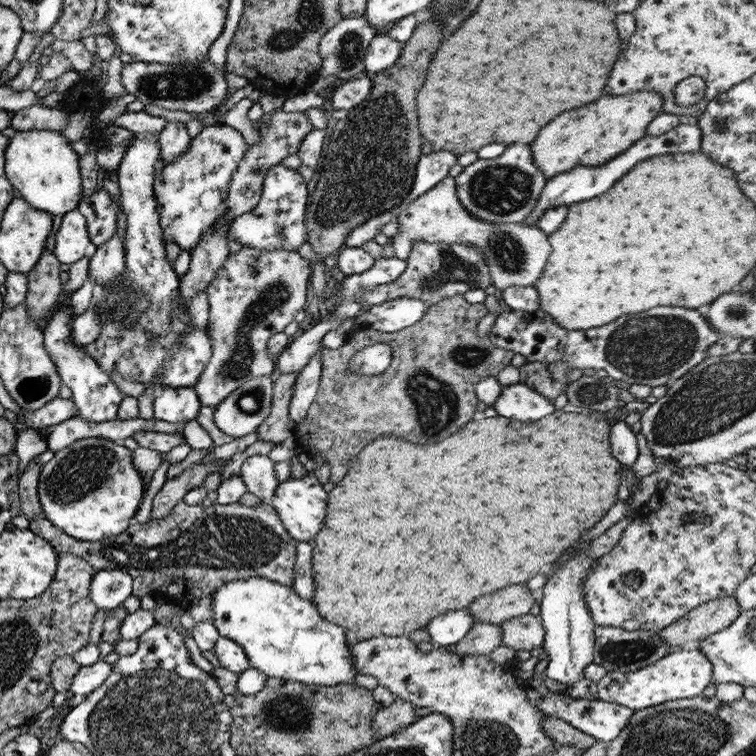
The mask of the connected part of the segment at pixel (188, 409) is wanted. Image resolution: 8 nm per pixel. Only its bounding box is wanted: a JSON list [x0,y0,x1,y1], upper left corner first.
[153,387,202,427]

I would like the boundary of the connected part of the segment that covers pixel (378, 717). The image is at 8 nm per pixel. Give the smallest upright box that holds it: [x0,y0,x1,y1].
[372,699,418,738]

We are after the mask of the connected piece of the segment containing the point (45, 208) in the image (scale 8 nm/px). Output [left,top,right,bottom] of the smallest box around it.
[6,130,83,215]

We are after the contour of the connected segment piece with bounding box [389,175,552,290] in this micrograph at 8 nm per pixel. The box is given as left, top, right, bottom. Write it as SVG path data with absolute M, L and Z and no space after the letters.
M448 175L434 188L403 206L397 214L398 231L389 239L394 256L406 260L414 242L442 242L442 244L472 244L484 254L490 270L492 285L498 290L512 286L532 286L542 276L552 248L548 236L529 224L488 224L475 218L456 195L455 178Z

